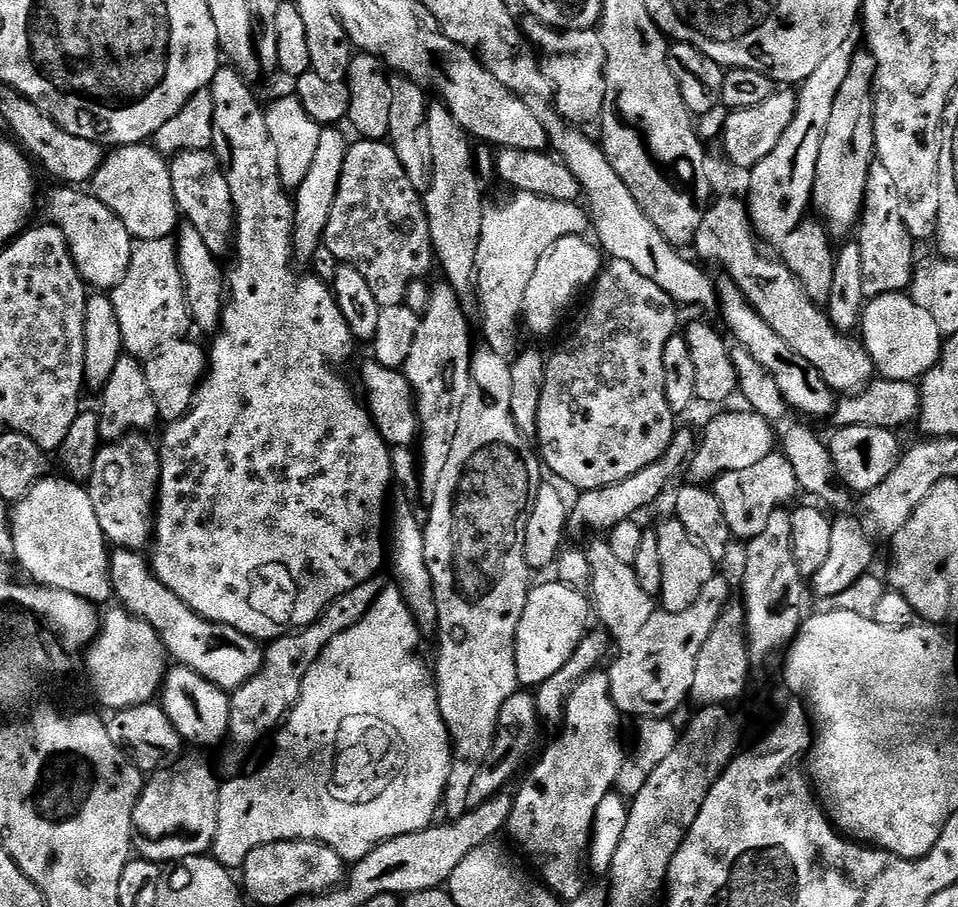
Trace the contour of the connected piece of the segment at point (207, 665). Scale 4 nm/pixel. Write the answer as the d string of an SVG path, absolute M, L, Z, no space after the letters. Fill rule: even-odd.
M116 550L111 553L109 574L115 599L138 618L142 618L160 636L164 651L177 665L202 674L223 692L232 694L263 668L266 652L251 636L234 630L234 626L211 624L203 620L178 594L174 594L152 572L149 561L139 551Z

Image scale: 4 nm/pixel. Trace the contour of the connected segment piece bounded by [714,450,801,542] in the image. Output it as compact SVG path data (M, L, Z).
M774 450L754 466L723 472L714 481L714 491L718 502L722 502L722 514L726 514L726 526L730 526L733 537L737 541L747 542L758 538L758 534L766 530L775 512L787 509L793 503L791 500L796 492L801 491L801 487L794 474L794 466L790 466L783 451Z

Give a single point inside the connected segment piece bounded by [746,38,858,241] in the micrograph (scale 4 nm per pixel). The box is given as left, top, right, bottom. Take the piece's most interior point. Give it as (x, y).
(780, 190)

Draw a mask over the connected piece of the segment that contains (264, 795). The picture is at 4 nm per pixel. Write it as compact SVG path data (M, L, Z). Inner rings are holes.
M395 586L381 587L378 598L374 602L374 606L370 606L370 610L366 614L366 618L362 618L362 622L358 622L353 628L347 628L342 634L335 636L330 643L326 646L326 650L322 650L322 654L314 662L314 666L310 666L308 672L303 673L302 676L302 694L298 698L298 702L293 706L291 712L287 715L285 720L288 720L284 724L284 729L276 736L276 748L268 761L261 763L255 770L260 773L260 776L256 774L256 780L248 780L244 774L237 775L236 780L224 780L220 785L220 797L218 798L218 834L214 834L214 842L210 849L210 856L213 860L216 860L222 865L222 867L229 870L236 870L243 865L244 859L250 854L256 847L262 846L260 840L266 840L268 843L276 843L278 840L276 836L290 836L293 840L315 840L318 836L319 843L324 843L328 847L332 847L338 855L345 862L355 862L366 858L368 854L379 844L386 843L388 839L398 838L402 834L414 834L415 832L425 832L427 828L433 827L434 821L437 819L436 811L439 813L442 808L442 801L444 798L444 792L448 789L448 779L450 778L450 770L452 769L452 761L454 759L454 749L452 747L451 739L448 735L448 727L446 722L442 718L440 713L440 707L438 706L438 694L436 693L436 682L434 679L434 672L431 667L428 668L424 665L424 660L420 657L420 639L422 639L422 633L418 625L414 614L410 610L410 606L406 602L406 598L400 589ZM316 763L316 768L320 772L308 772L308 764Z

